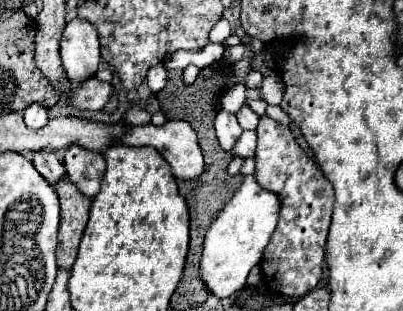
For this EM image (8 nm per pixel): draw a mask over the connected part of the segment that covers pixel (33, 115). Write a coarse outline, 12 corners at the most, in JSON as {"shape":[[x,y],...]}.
{"shape":[[33,103],[23,111],[29,129],[47,125],[47,109]]}

